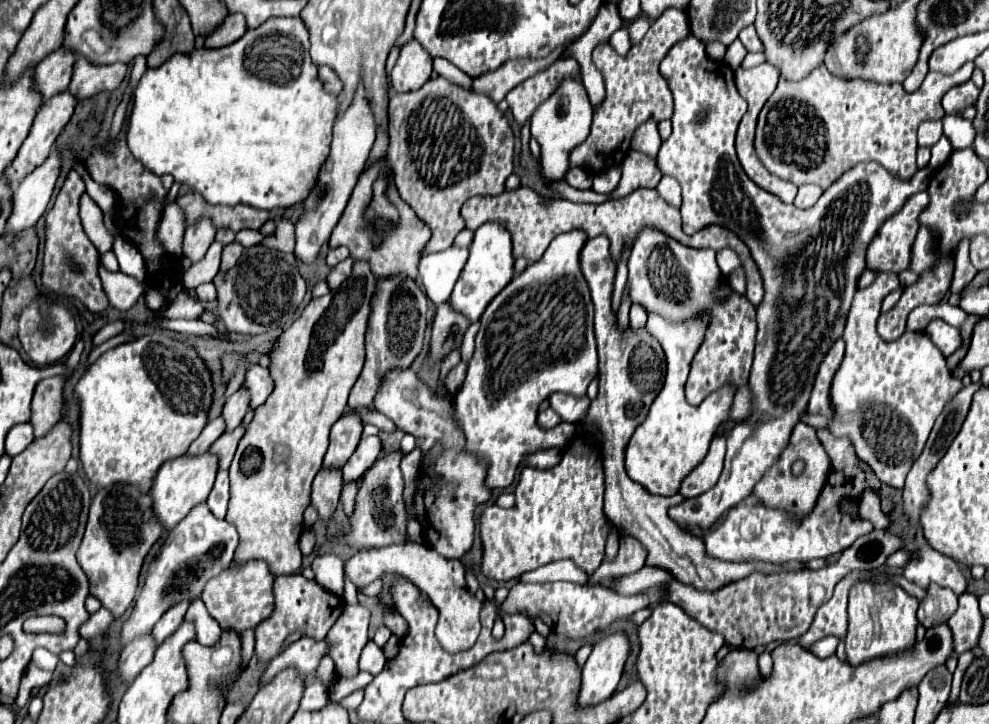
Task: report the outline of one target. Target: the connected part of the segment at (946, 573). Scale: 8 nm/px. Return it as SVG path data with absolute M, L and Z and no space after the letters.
M922 531L916 535L916 545L918 545L918 561L910 561L904 567L904 577L920 587L928 587L930 581L952 589L956 595L962 595L968 587L966 577L962 575L960 567L946 555L930 549L930 545L924 541Z

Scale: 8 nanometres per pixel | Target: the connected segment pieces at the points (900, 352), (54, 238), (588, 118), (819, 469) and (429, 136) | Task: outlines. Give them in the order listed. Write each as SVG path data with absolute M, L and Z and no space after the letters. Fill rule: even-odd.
M878 273L870 287L856 291L842 335L846 353L830 385L830 407L834 411L832 419L828 421L830 433L848 437L856 447L858 459L864 461L882 483L904 483L904 477L910 471L914 459L918 459L924 449L938 413L942 413L950 397L962 389L962 381L950 373L944 355L926 333L904 333L900 339L890 343L876 333L876 317L880 315L882 301L898 287L900 283L896 273Z
M70 171L54 201L54 207L46 215L46 249L44 249L42 283L54 293L80 299L92 313L100 313L108 307L108 297L98 277L98 251L92 245L92 241L86 237L82 223L80 223L80 215L78 215L80 197L84 191L86 191L86 185L82 177L76 171ZM72 263L80 265L82 271L80 273L74 271Z
M576 77L562 79L556 91L534 111L530 119L531 136L540 145L540 175L546 181L546 185L564 181L570 169L568 157L574 147L586 141L590 133L590 125L592 125L592 105L588 101L582 81L578 81Z
M803 422L798 424L794 427L789 444L780 453L778 461L764 473L764 477L758 481L758 485L752 491L752 495L758 497L762 503L766 503L768 507L774 507L774 509L786 509L792 515L792 519L796 519L796 521L800 521L814 507L818 491L822 489L822 485L826 481L826 473L830 469L828 457L816 436L816 429L804 425ZM796 461L804 461L804 469L798 475L792 471L792 465Z
M444 77L428 79L418 91L392 95L388 117L390 147L386 163L394 171L396 189L418 219L432 229L426 253L444 251L464 229L460 215L464 201L474 195L500 195L504 191L504 183L514 169L510 123L488 95L454 85Z

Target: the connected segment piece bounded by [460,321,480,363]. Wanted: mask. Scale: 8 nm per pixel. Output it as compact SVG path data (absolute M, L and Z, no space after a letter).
M480 322L472 323L466 330L462 345L460 347L460 353L462 360L464 362L469 362L470 359L472 358L473 352L474 352L474 340L475 336L479 330L480 327Z

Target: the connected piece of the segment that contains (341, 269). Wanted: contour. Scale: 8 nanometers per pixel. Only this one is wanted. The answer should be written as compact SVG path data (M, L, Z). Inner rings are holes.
M348 257L346 261L338 263L338 265L330 271L330 275L326 277L326 283L328 283L330 291L338 289L338 287L340 287L340 283L342 283L350 273L352 273L352 265L354 265L354 259L352 259L352 257Z

